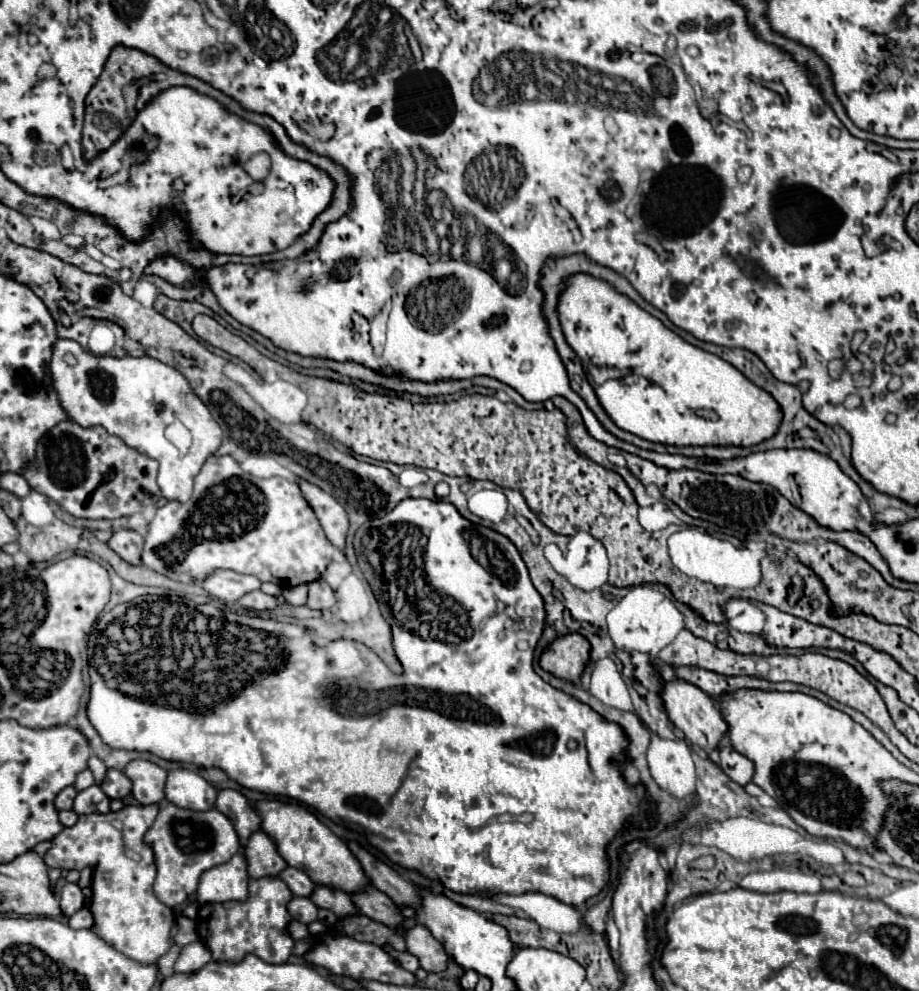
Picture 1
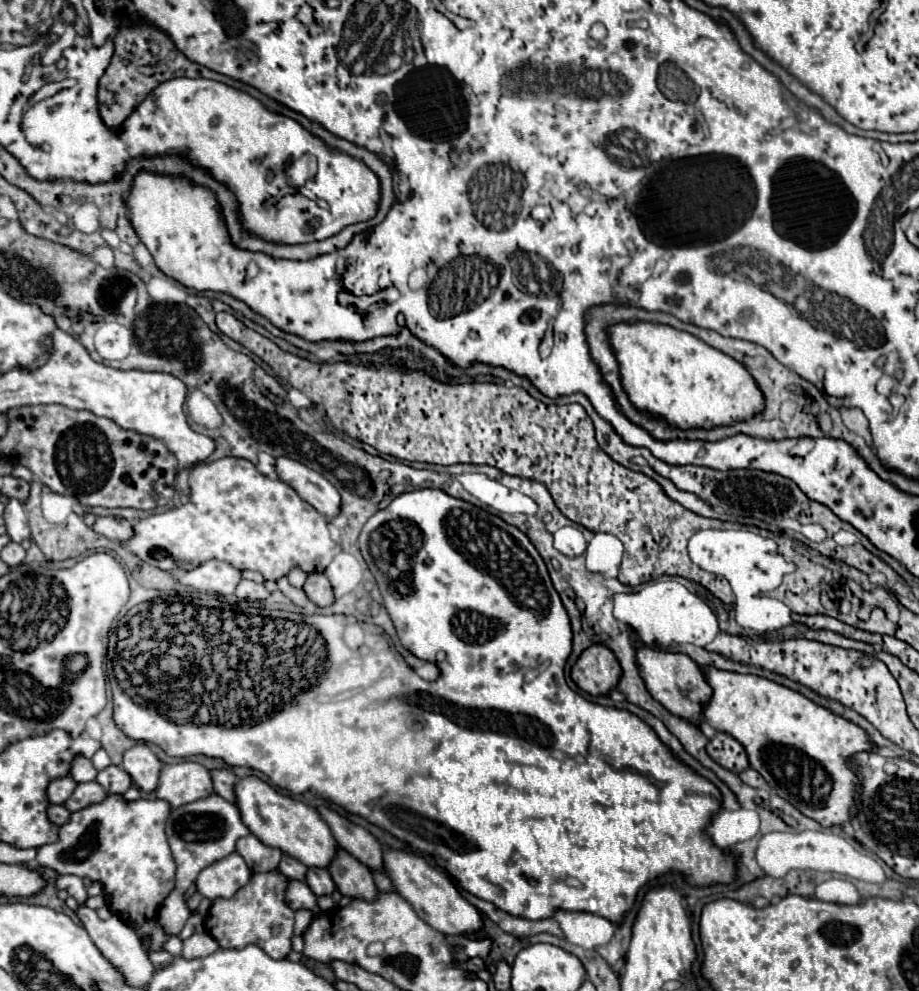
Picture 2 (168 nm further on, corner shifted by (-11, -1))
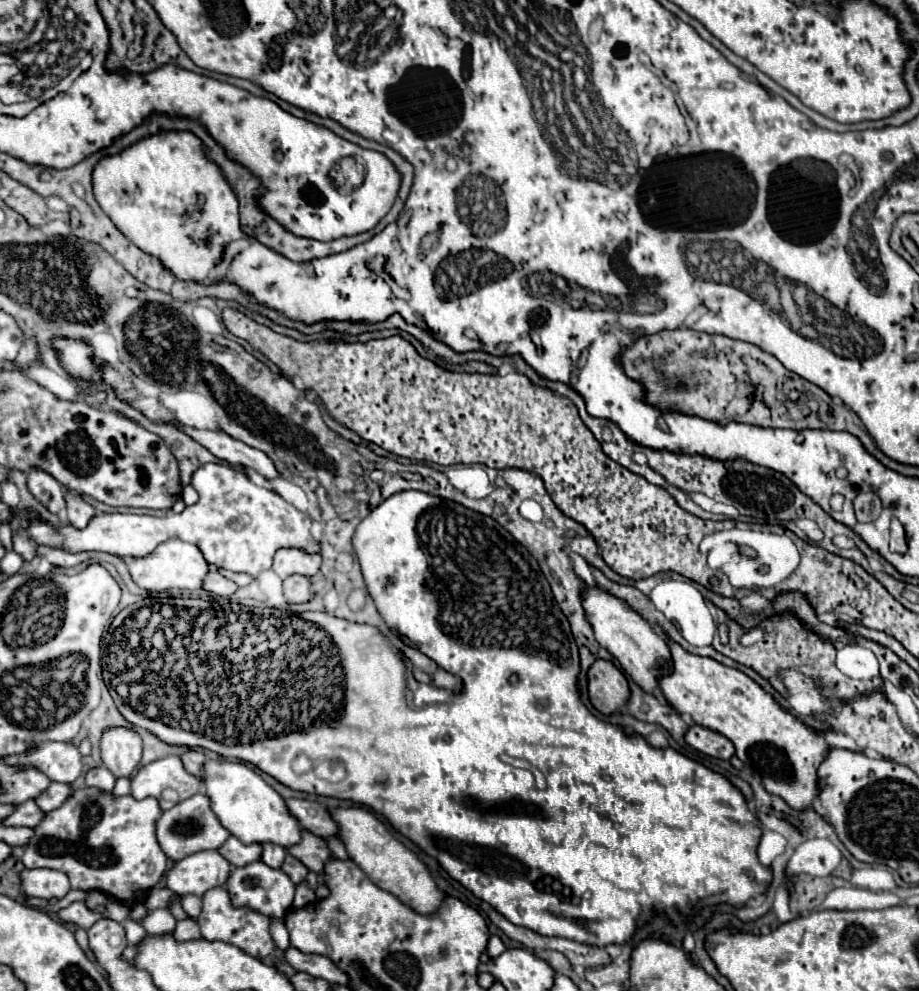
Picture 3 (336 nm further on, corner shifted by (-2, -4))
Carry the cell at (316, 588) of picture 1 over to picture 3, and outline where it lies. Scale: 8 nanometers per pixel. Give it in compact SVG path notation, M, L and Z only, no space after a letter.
M290 575L284 581L284 597L288 603L308 603L314 597L310 579L304 575Z

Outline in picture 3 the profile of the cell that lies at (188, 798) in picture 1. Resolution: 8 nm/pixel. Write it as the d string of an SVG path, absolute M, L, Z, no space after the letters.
M164 757L158 761L140 767L136 777L132 777L132 797L146 799L156 797L162 809L170 809L176 801L166 799L166 791L176 793L176 801L184 801L202 791L202 781L188 771L180 763L180 757Z

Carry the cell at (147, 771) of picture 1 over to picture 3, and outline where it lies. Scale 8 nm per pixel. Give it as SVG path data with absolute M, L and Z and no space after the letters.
M126 727L108 729L102 735L102 763L116 777L132 777L142 759L142 739Z

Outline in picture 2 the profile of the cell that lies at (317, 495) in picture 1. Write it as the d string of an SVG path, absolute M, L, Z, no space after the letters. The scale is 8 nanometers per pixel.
M285 456L275 458L275 470L285 484L289 484L305 502L309 502L321 514L331 518L339 512L341 496L337 496L337 488L333 488L333 484L329 484L329 480L323 478L319 472L313 472L305 464Z

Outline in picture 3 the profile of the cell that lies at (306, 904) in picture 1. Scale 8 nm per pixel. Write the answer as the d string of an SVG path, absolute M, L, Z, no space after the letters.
M262 861L250 863L246 867L236 867L226 883L230 899L234 905L242 905L242 907L250 907L254 911L260 911L268 917L274 919L284 919L292 907L292 899L294 899L294 883L290 881L290 877L280 871L280 869L272 869Z

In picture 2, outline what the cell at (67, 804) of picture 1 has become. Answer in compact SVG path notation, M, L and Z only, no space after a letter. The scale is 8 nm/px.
M69 776L55 778L47 786L47 798L51 804L63 804L73 794L73 788L75 788L75 780L69 780Z

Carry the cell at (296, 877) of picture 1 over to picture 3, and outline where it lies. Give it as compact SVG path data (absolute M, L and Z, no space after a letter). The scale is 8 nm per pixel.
M264 843L262 845L262 861L272 867L272 869L280 869L282 863L284 863L284 857L286 857L286 849L280 847L280 845L274 845L274 843Z

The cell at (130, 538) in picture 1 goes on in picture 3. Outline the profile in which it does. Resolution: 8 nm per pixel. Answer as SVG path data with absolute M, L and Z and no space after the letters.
M66 491L66 503L68 503L68 507L66 507L68 523L76 529L84 529L92 521L92 515L96 515L96 511L86 501L82 501L80 495L76 495L76 493Z

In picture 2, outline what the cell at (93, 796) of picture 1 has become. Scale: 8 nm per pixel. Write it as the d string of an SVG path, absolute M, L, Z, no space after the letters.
M81 782L75 786L73 794L63 802L63 806L71 812L75 810L81 810L89 804L95 804L95 802L101 802L105 798L105 790L97 784L97 782Z

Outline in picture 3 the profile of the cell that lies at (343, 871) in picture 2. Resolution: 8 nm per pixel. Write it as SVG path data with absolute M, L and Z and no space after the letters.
M302 831L302 841L298 845L290 847L290 853L296 859L300 859L316 875L324 875L326 863L334 857L330 847L326 845L326 841L322 837L312 835L310 831Z

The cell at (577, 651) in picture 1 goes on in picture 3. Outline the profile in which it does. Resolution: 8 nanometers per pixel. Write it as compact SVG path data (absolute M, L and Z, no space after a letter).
M596 659L596 663L592 663L592 667L588 669L586 679L588 699L604 715L618 711L630 695L624 673L618 667L614 667L612 661Z

